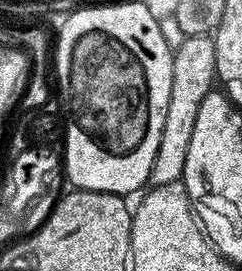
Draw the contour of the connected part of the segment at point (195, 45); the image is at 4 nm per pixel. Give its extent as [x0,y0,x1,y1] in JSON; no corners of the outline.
[148,37,217,185]

